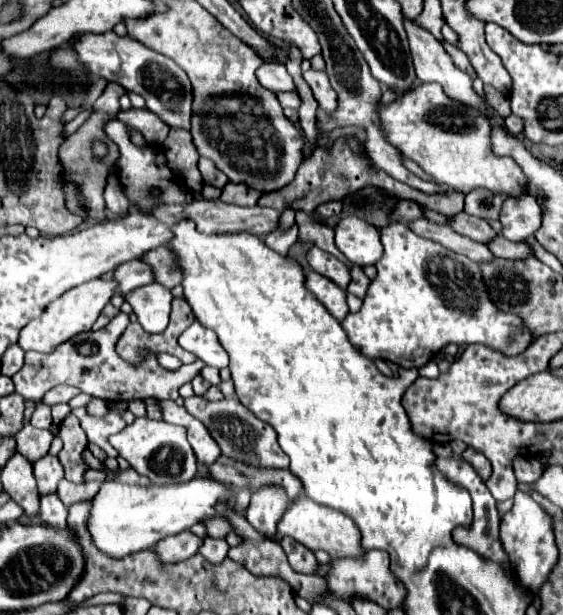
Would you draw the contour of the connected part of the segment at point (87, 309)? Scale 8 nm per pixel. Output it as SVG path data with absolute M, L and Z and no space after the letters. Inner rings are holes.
M95 278L95 280L89 280L87 284L79 284L79 286L71 288L59 300L51 302L43 310L43 316L37 316L35 320L31 320L31 324L27 324L27 328L23 328L23 332L19 334L19 346L23 350L35 350L35 352L47 354L57 344L69 340L71 336L91 330L91 326L99 318L101 310L109 304L109 300L113 298L115 292L117 292L117 280L103 280L103 278Z

